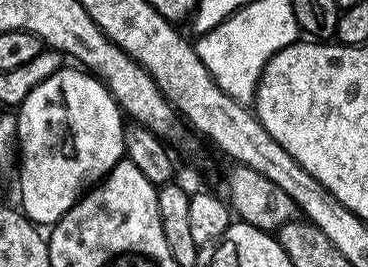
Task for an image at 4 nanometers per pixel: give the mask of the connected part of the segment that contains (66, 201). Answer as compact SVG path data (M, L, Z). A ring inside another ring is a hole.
M63 67L57 69L52 75L48 75L48 79L44 79L44 83L40 83L40 87L32 87L32 91L28 91L28 95L24 99L24 103L17 106L16 116L18 119L18 147L20 150L20 168L17 170L16 178L18 177L18 189L22 192L22 205L20 204L21 212L26 214L29 221L33 221L39 227L53 227L69 209L78 202L78 198L83 193L87 192L91 187L98 184L113 165L123 160L124 157L124 113L116 102L115 94L111 93L97 77L89 72L83 71L81 68Z

